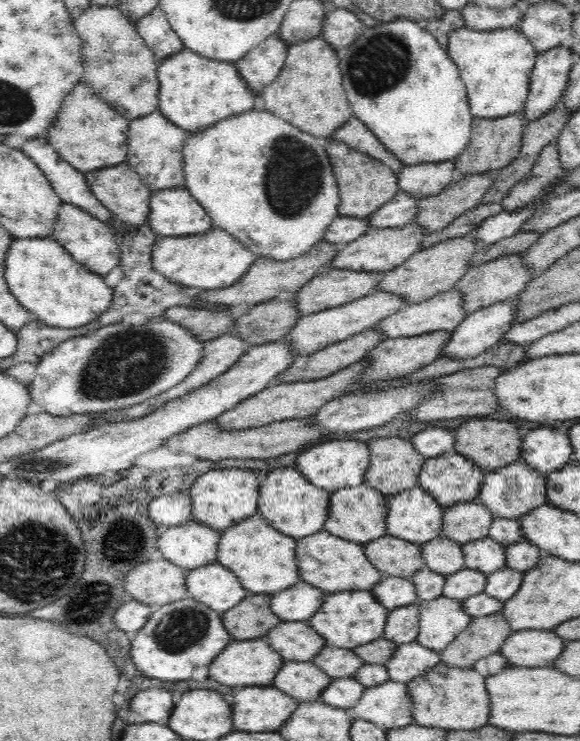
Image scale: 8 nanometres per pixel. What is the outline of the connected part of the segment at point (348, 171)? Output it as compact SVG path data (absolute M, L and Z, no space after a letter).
M336 139L332 140L332 142L324 140L324 148L330 154L330 160L332 160L332 166L334 166L336 184L340 191L340 204L338 206L338 214L340 216L366 219L383 204L392 200L399 191L396 173L383 162L361 154Z

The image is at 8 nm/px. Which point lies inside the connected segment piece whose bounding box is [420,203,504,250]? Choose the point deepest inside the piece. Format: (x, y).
(465, 224)

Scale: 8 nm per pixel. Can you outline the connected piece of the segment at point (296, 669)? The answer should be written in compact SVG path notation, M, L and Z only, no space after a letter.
M311 661L286 662L278 669L272 686L300 702L308 702L308 698L317 700L332 679Z

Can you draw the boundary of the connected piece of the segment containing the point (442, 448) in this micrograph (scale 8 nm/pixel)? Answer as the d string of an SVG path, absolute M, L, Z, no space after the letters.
M430 428L409 436L418 454L426 458L440 456L450 452L455 445L455 433L447 428Z

